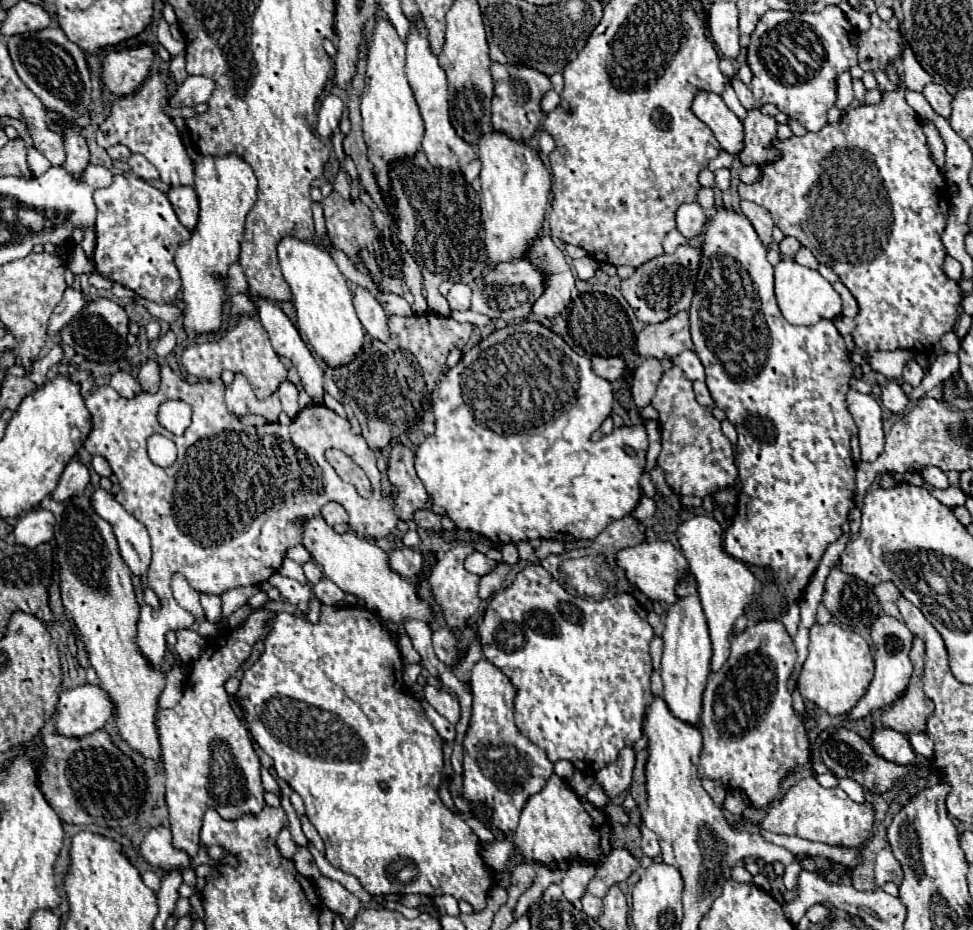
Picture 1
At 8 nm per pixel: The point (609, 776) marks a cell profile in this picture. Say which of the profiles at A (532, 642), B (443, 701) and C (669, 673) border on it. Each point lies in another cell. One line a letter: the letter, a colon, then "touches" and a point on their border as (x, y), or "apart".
A: touches (612, 761)
B: apart
C: apart

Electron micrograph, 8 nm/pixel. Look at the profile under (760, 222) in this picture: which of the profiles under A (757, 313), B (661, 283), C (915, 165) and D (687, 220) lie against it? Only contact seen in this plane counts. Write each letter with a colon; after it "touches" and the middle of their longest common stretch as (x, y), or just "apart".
A: touches (754, 229)
B: apart
C: touches (762, 207)
D: apart

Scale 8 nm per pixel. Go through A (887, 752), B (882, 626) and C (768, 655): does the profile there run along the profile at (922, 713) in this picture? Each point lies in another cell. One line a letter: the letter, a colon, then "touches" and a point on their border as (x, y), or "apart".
A: touches (894, 730)
B: touches (909, 679)
C: apart

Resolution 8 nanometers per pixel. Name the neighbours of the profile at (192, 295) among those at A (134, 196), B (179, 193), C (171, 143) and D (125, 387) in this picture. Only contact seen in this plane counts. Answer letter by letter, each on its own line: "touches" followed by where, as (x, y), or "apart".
A: touches (176, 264)
B: touches (198, 207)
C: touches (193, 165)
D: apart

